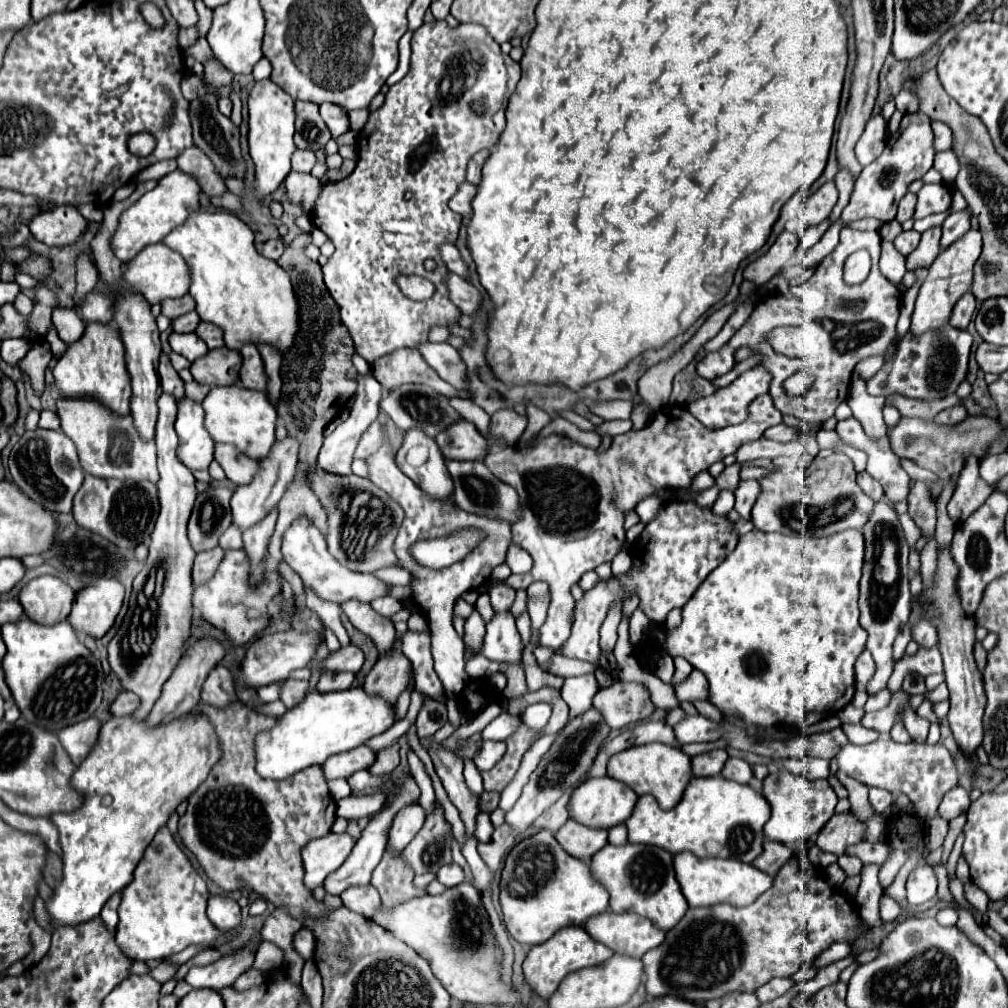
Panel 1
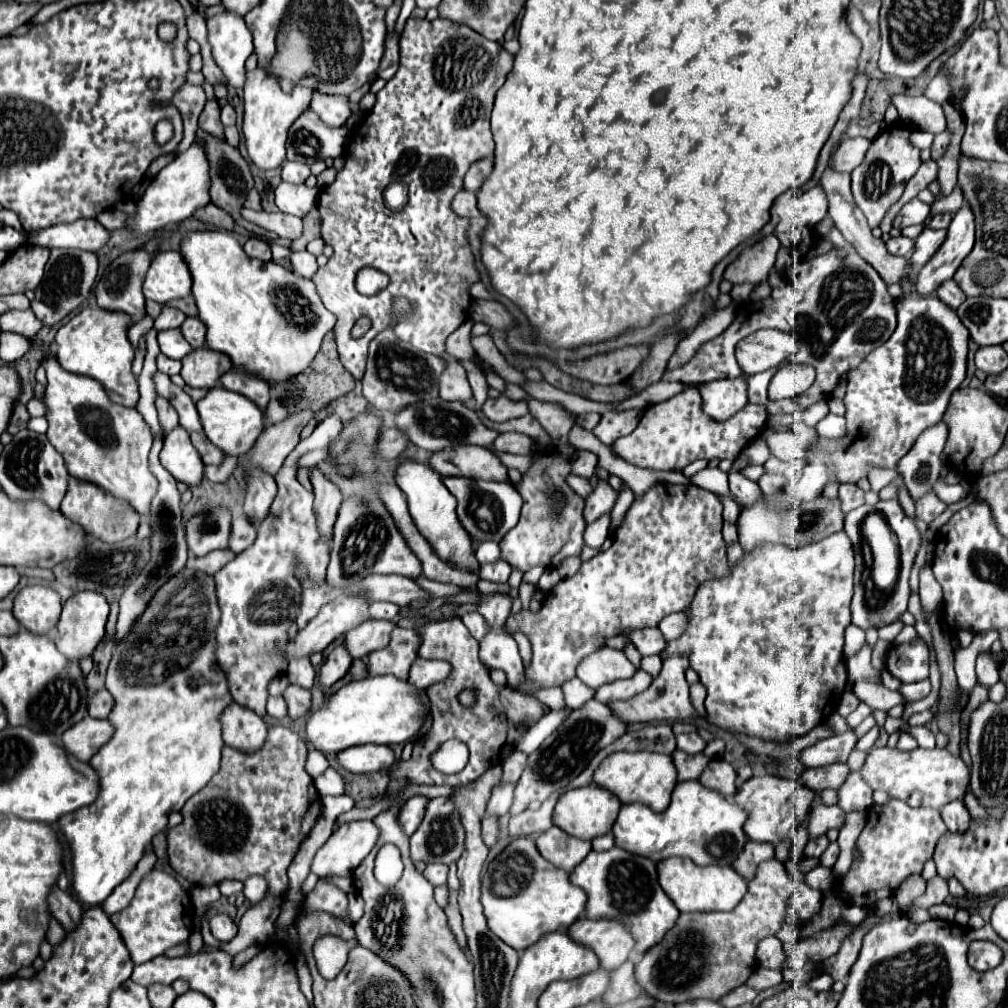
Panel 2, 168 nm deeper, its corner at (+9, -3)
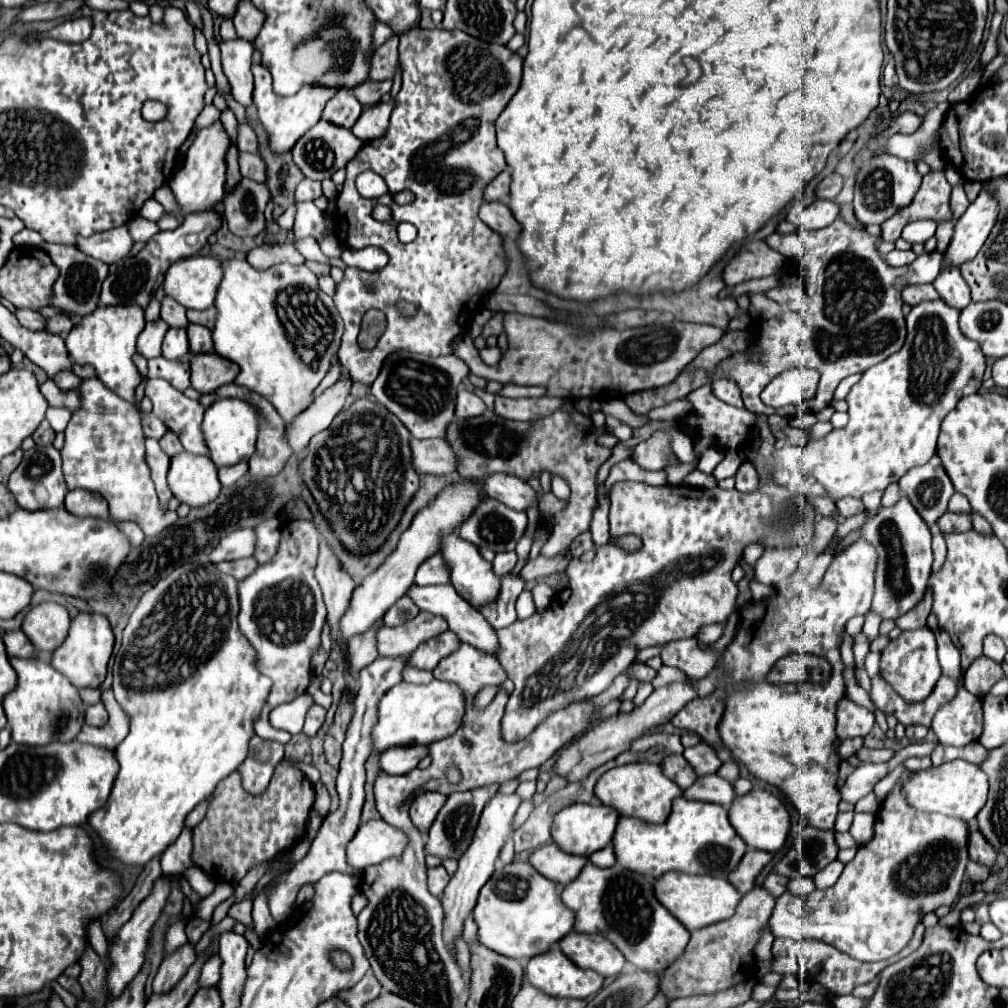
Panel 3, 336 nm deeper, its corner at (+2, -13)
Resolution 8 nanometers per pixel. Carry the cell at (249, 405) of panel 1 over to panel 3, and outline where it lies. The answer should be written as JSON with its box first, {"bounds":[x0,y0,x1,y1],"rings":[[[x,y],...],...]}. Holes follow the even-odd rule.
{"bounds":[201,399,257,467],"rings":[[[217,399],[205,411],[205,419],[201,423],[203,441],[209,449],[209,457],[217,467],[235,465],[239,461],[247,461],[255,453],[257,439],[257,413],[251,405],[239,399]]]}

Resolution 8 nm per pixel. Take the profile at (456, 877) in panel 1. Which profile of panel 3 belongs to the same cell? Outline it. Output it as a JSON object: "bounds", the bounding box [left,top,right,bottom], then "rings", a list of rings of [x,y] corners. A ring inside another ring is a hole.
{"bounds":[427,865,449,897],"rings":[[[443,865],[433,867],[433,869],[427,871],[427,885],[429,885],[429,891],[435,897],[441,897],[443,895],[443,889],[447,887],[447,883],[449,883],[449,873],[445,871]]]}

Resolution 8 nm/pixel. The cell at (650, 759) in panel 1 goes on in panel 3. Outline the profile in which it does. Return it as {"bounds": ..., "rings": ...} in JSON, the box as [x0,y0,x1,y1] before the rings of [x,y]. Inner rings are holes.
{"bounds":[595,763,681,823],"rings":[[[629,763],[607,771],[595,785],[595,797],[609,807],[615,807],[621,817],[637,817],[647,823],[665,823],[671,813],[671,803],[681,795],[681,789],[663,775],[659,765]]]}

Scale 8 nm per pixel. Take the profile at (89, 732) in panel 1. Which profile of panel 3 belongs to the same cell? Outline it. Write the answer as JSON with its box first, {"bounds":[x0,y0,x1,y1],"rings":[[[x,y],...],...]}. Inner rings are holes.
{"bounds":[77,689,129,749],"rings":[[[111,689],[101,693],[101,703],[105,705],[105,709],[109,713],[109,721],[97,729],[81,729],[81,733],[77,735],[77,741],[115,749],[129,733],[129,719],[125,715],[125,711],[119,707],[119,703],[115,701]]]}

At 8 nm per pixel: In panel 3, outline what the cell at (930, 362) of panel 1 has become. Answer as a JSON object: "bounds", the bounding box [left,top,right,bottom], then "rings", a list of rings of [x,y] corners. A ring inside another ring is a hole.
{"bounds":[775,299,985,501],"rings":[[[941,299],[923,301],[907,315],[907,339],[901,351],[893,353],[885,361],[869,367],[859,383],[855,383],[847,395],[849,423],[843,429],[835,429],[829,435],[807,443],[805,447],[785,445],[775,451],[777,469],[799,469],[803,475],[815,477],[833,501],[841,497],[863,497],[869,491],[885,489],[889,483],[897,483],[911,467],[925,465],[935,455],[941,421],[955,409],[961,397],[977,393],[985,373],[985,355],[979,343],[967,339],[959,329],[959,309],[947,307]]]}

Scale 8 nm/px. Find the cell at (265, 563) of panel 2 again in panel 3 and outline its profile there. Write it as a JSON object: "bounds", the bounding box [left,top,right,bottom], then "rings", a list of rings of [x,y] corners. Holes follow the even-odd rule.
{"bounds":[239,521,325,745],"rings":[[[291,521],[289,525],[283,527],[283,537],[281,537],[277,555],[269,563],[259,565],[259,569],[251,577],[239,581],[239,603],[241,603],[239,629],[251,641],[251,645],[255,647],[255,651],[259,655],[259,671],[273,679],[271,695],[269,695],[269,699],[267,699],[267,703],[261,711],[261,717],[255,721],[255,733],[261,739],[277,741],[277,743],[283,743],[283,745],[289,743],[291,733],[271,727],[269,713],[277,705],[289,703],[289,701],[293,701],[295,697],[299,697],[307,691],[309,681],[311,681],[311,659],[321,645],[321,631],[323,631],[323,625],[325,625],[325,603],[323,603],[319,583],[315,579],[317,553],[319,553],[319,539],[317,539],[315,525],[311,521]]]}

